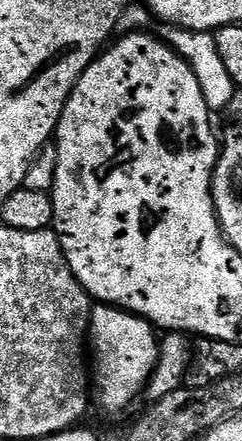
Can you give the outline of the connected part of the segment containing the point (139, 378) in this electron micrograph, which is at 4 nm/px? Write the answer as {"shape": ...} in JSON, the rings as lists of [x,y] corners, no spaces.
{"shape":[[[95,305],[91,309],[89,355],[93,360],[93,399],[109,414],[127,411],[138,395],[147,389],[147,382],[159,361],[160,336],[148,319],[124,311],[122,307]]]}

